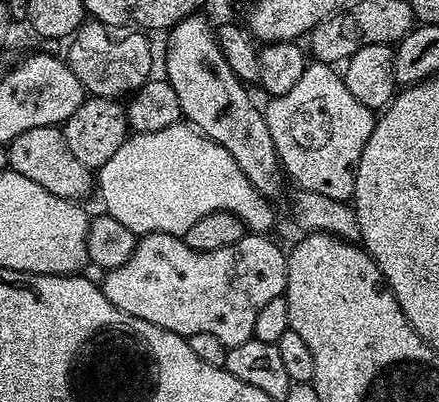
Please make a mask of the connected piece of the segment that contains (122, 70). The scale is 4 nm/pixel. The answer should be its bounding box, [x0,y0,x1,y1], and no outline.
[65,18,153,98]

